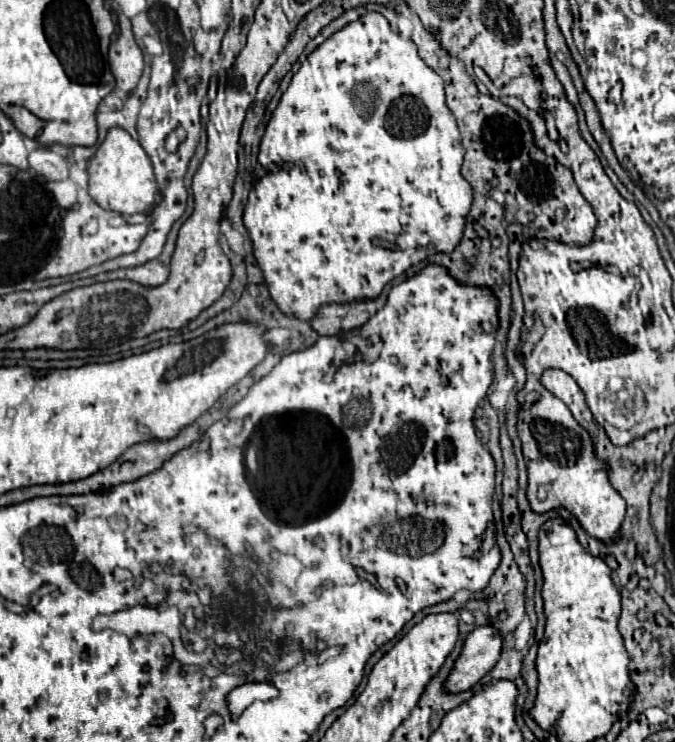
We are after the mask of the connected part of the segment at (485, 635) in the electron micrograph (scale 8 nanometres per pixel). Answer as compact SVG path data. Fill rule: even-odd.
M487 626L475 628L463 642L463 650L453 664L451 674L445 680L445 692L463 692L475 686L499 660L501 654L501 636Z

